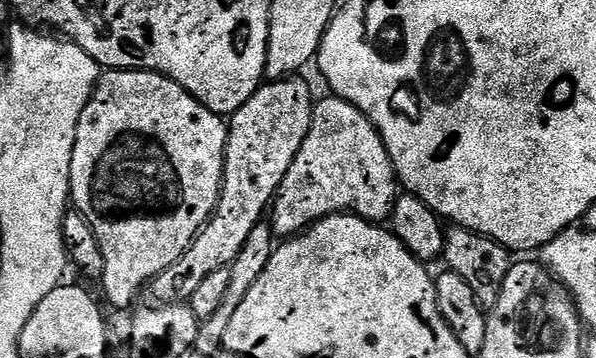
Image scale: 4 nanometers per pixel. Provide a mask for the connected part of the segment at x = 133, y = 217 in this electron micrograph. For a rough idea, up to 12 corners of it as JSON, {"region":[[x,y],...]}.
{"region":[[107,69],[71,197],[127,307],[215,214],[229,127]]}

